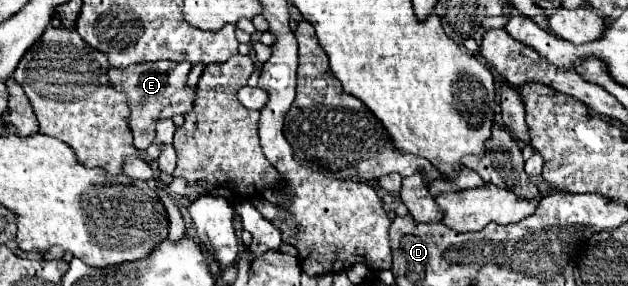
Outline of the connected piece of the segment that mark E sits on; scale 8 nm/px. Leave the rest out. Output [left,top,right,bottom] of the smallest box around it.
[108,62,192,150]

